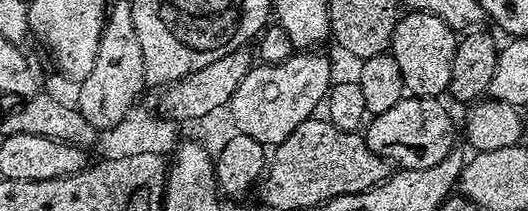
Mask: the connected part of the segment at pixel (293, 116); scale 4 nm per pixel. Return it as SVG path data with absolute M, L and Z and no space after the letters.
M297 52L283 63L257 64L248 69L241 84L234 91L228 104L235 126L240 135L253 138L264 146L280 144L301 124L310 119L316 112L315 108L326 99L333 82L331 66L319 52Z

